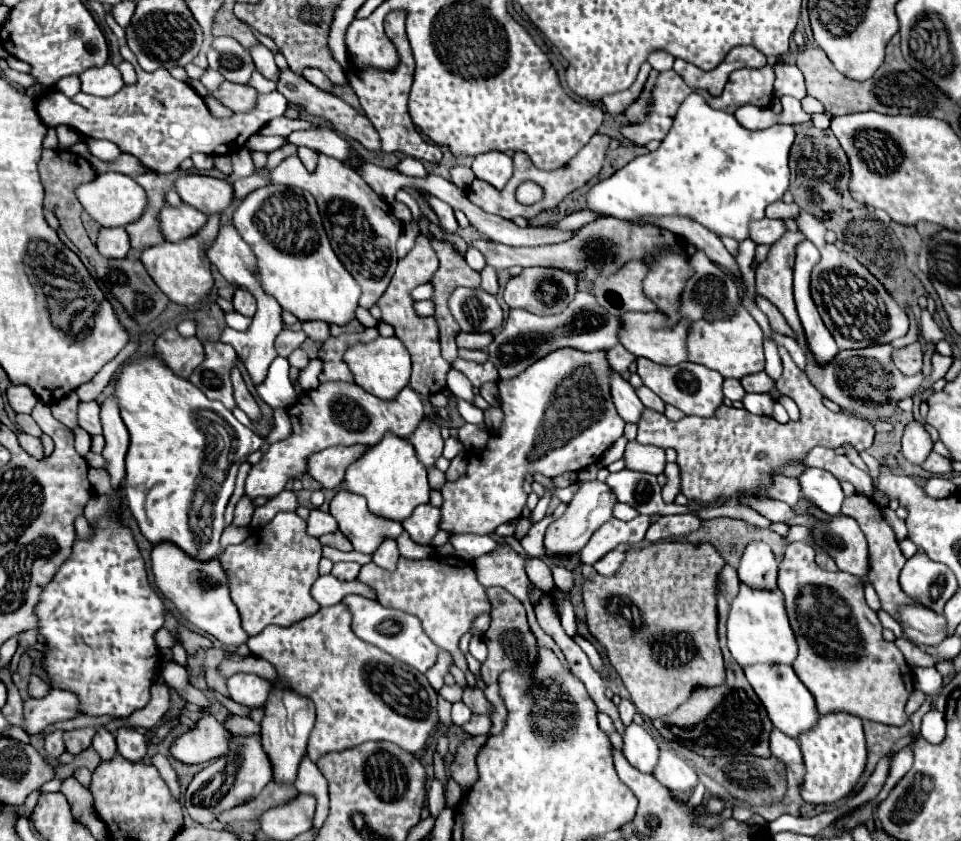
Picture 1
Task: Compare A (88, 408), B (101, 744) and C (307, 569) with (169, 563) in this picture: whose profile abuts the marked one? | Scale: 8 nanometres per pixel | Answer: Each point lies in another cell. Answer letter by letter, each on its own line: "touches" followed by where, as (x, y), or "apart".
A: apart
B: apart
C: touches (231, 599)

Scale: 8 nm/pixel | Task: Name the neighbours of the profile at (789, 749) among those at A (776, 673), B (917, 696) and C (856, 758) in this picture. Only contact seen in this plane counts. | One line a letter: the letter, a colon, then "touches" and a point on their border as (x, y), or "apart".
A: touches (785, 733)
B: apart
C: touches (799, 750)

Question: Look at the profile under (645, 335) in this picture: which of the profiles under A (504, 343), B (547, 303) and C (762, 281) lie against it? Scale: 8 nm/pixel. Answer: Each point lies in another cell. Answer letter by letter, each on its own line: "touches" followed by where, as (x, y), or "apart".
A: touches (616, 330)
B: apart
C: apart

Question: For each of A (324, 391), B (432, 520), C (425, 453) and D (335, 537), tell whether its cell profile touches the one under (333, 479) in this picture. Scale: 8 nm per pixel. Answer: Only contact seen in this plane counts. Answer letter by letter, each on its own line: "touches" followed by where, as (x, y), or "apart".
A: touches (328, 447)
B: apart
C: apart
D: apart

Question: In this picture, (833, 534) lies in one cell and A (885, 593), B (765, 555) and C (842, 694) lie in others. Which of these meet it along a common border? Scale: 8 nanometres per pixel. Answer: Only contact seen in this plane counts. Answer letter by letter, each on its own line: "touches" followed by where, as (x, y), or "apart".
A: touches (863, 539)
B: apart
C: touches (848, 573)

